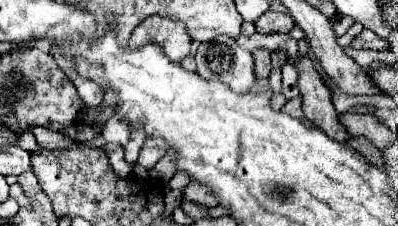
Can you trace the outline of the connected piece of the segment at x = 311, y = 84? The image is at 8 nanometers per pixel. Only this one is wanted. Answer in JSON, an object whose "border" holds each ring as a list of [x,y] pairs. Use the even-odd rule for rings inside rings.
{"border":[[[298,54],[298,62],[294,64],[298,70],[298,90],[302,94],[302,110],[310,122],[322,128],[328,138],[336,142],[346,142],[350,134],[338,120],[338,112],[332,106],[330,90],[324,86],[320,74],[314,68],[314,62],[308,56]]]}

